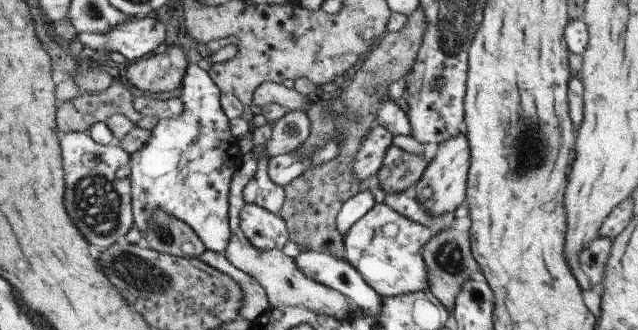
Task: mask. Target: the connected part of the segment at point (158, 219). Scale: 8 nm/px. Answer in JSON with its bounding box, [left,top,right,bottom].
[143,208,205,258]

